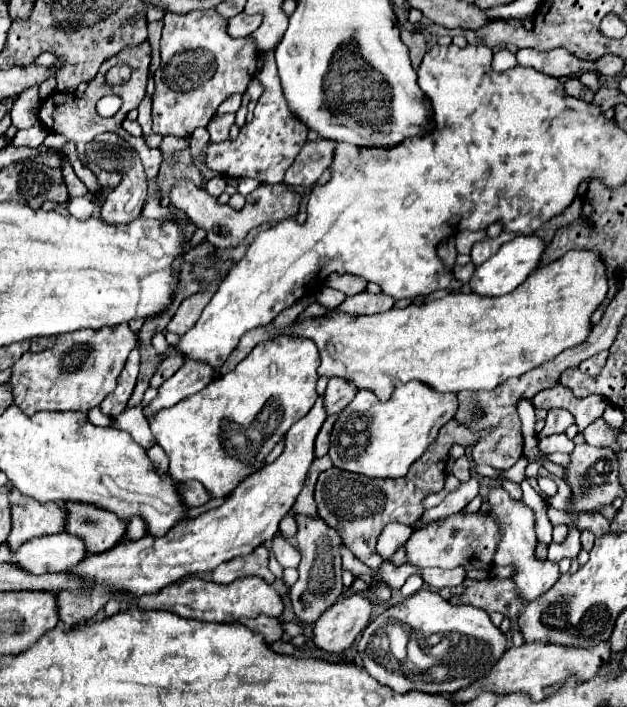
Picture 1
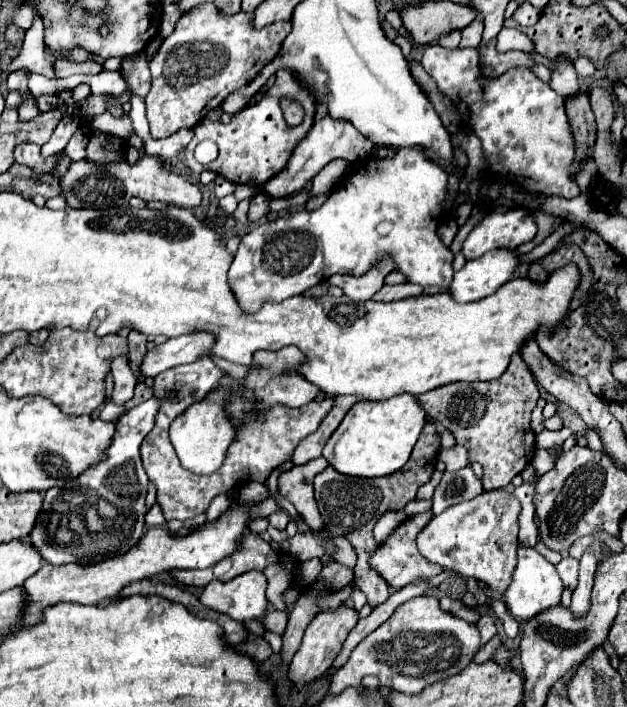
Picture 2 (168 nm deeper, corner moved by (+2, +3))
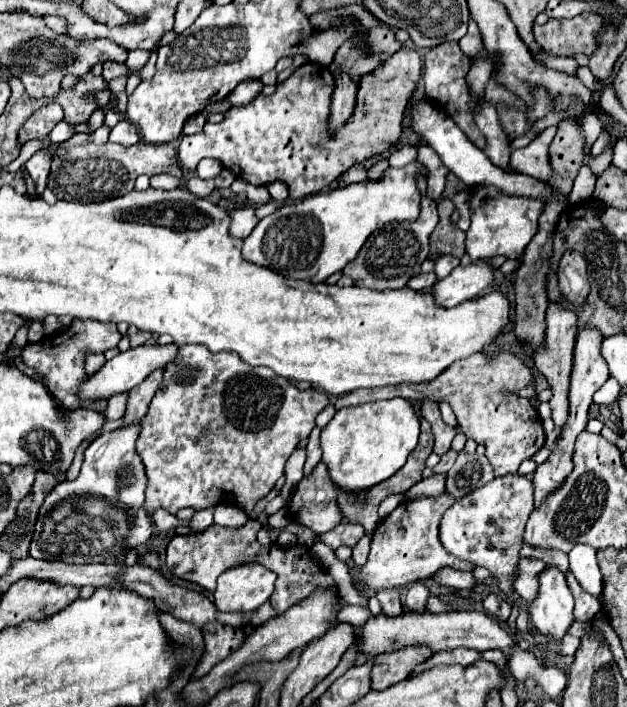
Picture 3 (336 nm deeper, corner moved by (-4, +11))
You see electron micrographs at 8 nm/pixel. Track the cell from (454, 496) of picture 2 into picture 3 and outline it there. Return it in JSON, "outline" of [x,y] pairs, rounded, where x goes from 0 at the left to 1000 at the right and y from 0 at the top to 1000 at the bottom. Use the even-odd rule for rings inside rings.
{"outline":[[[734,636],[724,659],[715,668],[711,696],[724,704],[737,704],[769,690],[781,679],[788,679],[788,659],[778,653],[778,648],[772,642],[743,642]]]}

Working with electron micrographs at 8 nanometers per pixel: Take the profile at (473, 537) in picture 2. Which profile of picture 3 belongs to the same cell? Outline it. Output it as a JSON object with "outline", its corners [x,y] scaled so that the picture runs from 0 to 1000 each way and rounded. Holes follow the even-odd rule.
{"outline":[[[829,670],[788,676],[775,687],[727,707],[705,733],[702,764],[705,772],[759,801],[772,801],[791,812],[797,835],[817,849],[817,809],[826,801],[826,781],[833,772],[833,747],[852,721],[852,685]]]}

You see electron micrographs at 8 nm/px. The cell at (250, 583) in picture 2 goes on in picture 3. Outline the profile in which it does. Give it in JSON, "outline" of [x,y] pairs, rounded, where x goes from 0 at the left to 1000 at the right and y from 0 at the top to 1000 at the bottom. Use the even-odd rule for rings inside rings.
{"outline":[[[383,798],[348,815],[341,854],[351,866],[405,866],[437,837],[440,815],[418,798]]]}

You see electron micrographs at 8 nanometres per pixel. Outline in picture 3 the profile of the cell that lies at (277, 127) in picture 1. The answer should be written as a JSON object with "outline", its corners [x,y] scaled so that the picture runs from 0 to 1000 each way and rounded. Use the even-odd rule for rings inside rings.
{"outline":[[[641,65],[606,96],[581,105],[571,116],[571,136],[568,136],[568,150],[565,150],[561,164],[530,192],[523,184],[523,167],[526,167],[526,144],[530,144],[530,130],[533,130],[533,107],[520,93],[488,88],[459,113],[443,119],[437,133],[431,133],[431,136],[411,133],[392,150],[370,150],[357,161],[354,173],[329,175],[319,190],[293,192],[284,207],[284,226],[297,240],[313,240],[313,235],[322,223],[344,223],[354,229],[357,238],[364,238],[380,252],[386,252],[405,263],[424,263],[431,257],[447,255],[459,263],[463,277],[469,277],[469,280],[504,274],[504,272],[523,266],[539,249],[545,249],[552,240],[558,240],[565,232],[581,229],[593,221],[603,221],[635,204],[635,198],[644,187],[641,173],[644,173],[644,161],[651,156],[651,144],[660,136],[660,127],[670,113],[670,99],[673,99],[673,85],[670,85],[667,74],[651,65]]]}

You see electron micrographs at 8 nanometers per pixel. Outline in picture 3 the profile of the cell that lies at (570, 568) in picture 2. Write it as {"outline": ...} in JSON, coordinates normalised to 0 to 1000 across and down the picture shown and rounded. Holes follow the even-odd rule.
{"outline":[[[906,809],[906,829],[909,829],[909,837],[912,837],[912,843],[915,843],[915,851],[919,851],[919,857],[915,857],[915,871],[919,871],[919,877],[925,877],[925,880],[944,880],[947,877],[947,871],[957,866],[957,854],[954,854],[954,849],[947,846],[947,843],[941,843],[938,837],[931,837],[928,835],[928,829],[919,823],[919,818]]]}

